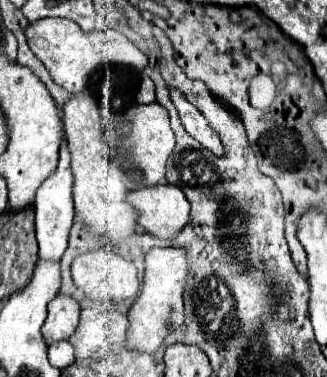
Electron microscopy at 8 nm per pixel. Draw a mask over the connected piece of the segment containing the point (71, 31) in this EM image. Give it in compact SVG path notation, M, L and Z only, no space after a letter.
M43 18L37 24L29 24L25 30L25 36L27 36L29 48L45 64L53 82L71 94L79 94L87 86L89 74L105 62L133 66L139 72L143 72L149 64L147 56L121 32L117 30L83 32L75 22L65 18Z

